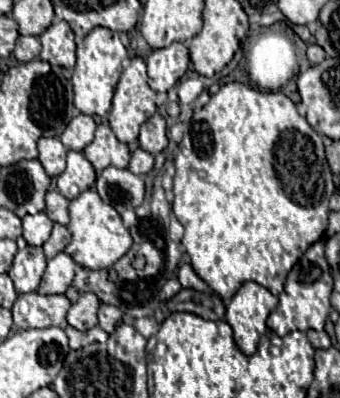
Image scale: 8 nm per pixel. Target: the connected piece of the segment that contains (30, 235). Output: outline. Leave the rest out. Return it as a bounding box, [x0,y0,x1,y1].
[23,211,53,245]

